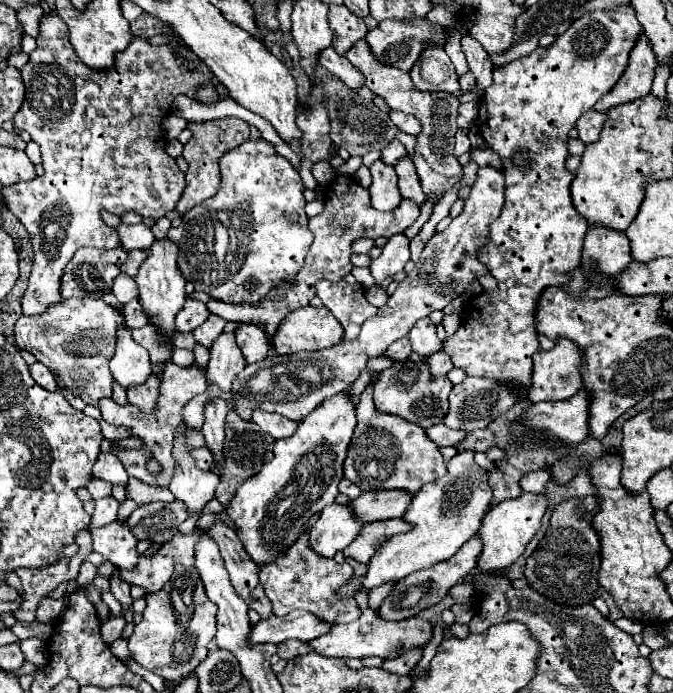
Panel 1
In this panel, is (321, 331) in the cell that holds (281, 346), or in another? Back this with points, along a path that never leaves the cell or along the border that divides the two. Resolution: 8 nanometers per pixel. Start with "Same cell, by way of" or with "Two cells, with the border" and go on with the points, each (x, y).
Same cell, by way of (295, 329)

